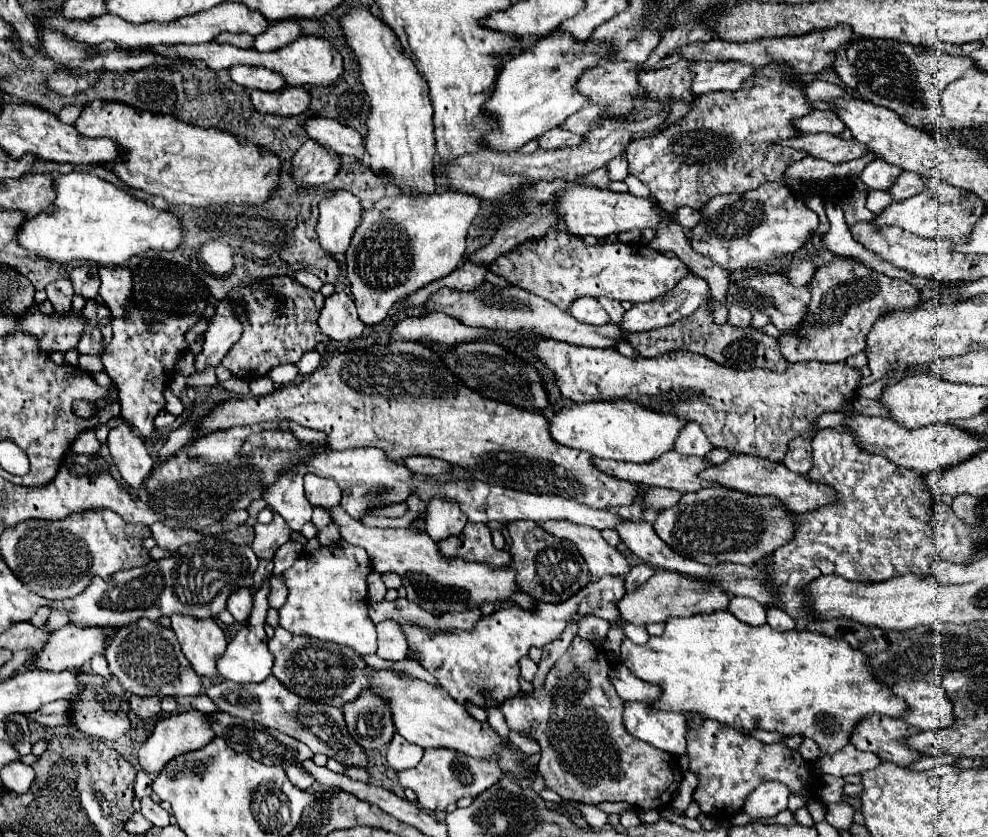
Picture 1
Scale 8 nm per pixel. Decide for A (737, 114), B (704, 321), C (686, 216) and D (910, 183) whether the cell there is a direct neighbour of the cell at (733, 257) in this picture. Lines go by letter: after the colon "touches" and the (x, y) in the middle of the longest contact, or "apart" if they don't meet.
A: touches (743, 192)
B: apart
C: touches (696, 222)
D: apart

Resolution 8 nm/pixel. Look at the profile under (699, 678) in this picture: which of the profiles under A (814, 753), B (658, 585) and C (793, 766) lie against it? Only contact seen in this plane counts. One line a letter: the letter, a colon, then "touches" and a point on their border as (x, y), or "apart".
A: touches (816, 742)
B: touches (695, 613)
C: touches (728, 726)

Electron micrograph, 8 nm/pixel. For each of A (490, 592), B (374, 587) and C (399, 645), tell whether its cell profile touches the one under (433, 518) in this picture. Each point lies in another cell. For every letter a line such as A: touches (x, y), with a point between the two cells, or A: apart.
A: touches (430, 537)
B: apart
C: apart

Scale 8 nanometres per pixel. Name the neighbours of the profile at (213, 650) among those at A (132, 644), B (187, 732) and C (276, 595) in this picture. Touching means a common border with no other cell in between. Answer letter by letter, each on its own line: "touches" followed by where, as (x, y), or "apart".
A: touches (183, 653)
B: apart
C: apart

